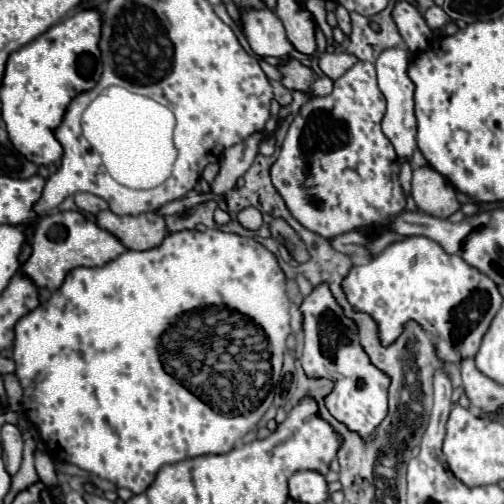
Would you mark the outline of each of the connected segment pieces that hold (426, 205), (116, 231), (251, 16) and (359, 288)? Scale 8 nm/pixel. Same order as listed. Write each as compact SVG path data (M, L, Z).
M430 166L414 170L412 198L420 212L426 212L436 218L448 218L456 210L460 210L452 184Z
M110 210L96 216L100 228L112 232L128 250L150 250L160 246L160 242L170 234L166 222L156 212L146 212L138 216L118 216Z
M240 10L242 34L258 58L292 56L294 48L286 38L280 18L270 10Z
M410 236L394 242L380 256L374 256L370 264L352 266L348 276L342 280L342 290L356 312L364 312L376 322L378 340L382 346L396 342L408 322L418 322L436 338L436 356L442 364L460 364L464 358L474 358L480 348L482 336L486 334L492 318L502 304L502 296L496 284L486 274L466 264L460 256L444 252L438 242L424 236Z

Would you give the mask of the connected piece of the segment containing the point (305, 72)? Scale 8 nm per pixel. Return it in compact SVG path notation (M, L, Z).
M290 60L286 66L280 68L280 72L284 74L282 84L288 90L308 90L312 80L316 78L316 74L310 68L302 66L298 60Z

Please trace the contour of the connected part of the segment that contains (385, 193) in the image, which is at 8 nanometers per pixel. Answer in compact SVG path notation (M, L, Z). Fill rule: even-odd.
M356 62L344 76L334 80L332 94L310 98L302 110L294 116L286 138L282 142L278 160L270 168L272 184L284 198L290 214L308 230L332 240L338 234L358 230L370 224L386 224L394 214L400 214L406 206L404 192L398 180L396 150L384 136L380 122L386 110L386 102L376 84L376 70L370 62Z

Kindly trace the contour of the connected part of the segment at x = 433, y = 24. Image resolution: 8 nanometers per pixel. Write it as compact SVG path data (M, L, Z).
M432 6L432 8L424 14L424 18L426 18L426 22L428 22L428 26L430 26L432 30L442 28L442 26L446 26L446 24L452 22L452 18L448 18L448 14L444 14L444 10L442 10L440 6Z

